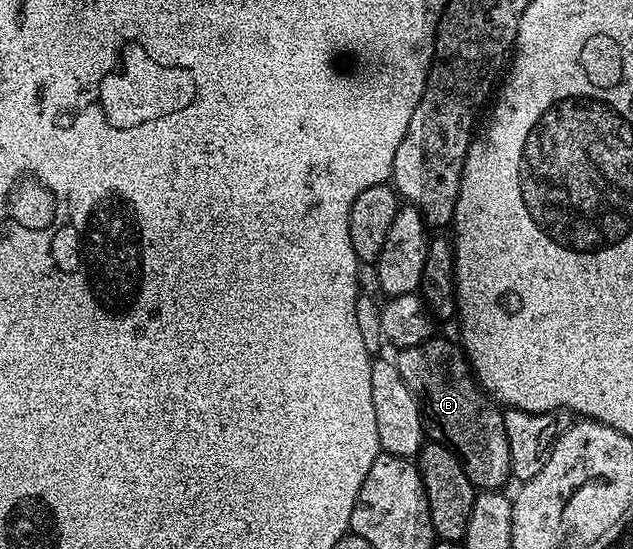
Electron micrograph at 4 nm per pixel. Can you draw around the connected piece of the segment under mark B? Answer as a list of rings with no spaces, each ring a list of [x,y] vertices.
[[[433,336],[422,344],[403,347],[394,361],[402,380],[406,380],[406,388],[420,401],[425,435],[458,456],[462,472],[470,476],[477,491],[499,491],[512,473],[504,415],[501,407],[480,389],[463,349],[453,342]]]

